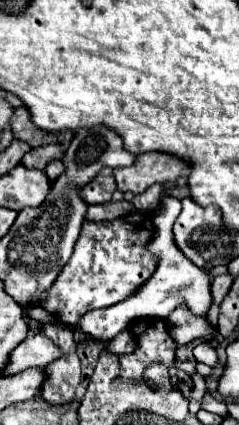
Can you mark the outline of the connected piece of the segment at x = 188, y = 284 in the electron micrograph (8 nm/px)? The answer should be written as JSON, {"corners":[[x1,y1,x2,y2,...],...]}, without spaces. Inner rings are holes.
{"corners":[[163,198,161,206,155,212,153,224,155,224,157,232,147,246,151,254,159,256,159,266,157,266,155,274,127,300,123,300,115,306,109,306,109,308,91,310,91,312,83,314,83,318,71,326,73,330,79,330,87,338,95,338,97,342,109,342,121,330,125,330,133,320,137,320,137,318,165,318,177,306,187,306,187,310,193,316,205,316,208,313,212,304,211,278,209,278,207,270,199,268,195,264,189,264,189,258,183,258,183,254,179,254,179,248,175,246,175,240,171,234,175,218,179,216,179,210,181,210,181,202,177,198]]}

